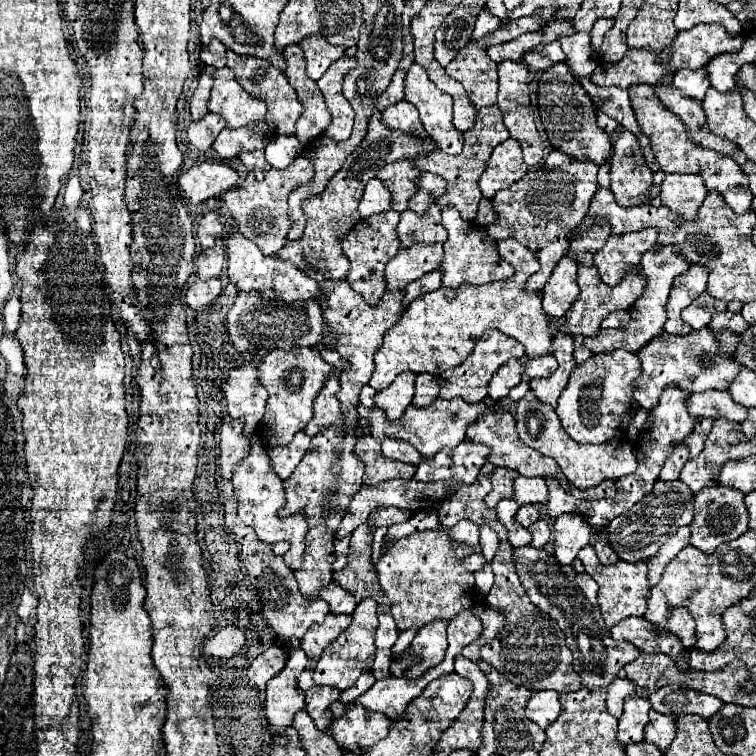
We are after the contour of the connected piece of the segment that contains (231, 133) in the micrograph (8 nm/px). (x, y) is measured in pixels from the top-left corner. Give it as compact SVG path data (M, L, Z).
M260 121L258 125L246 125L242 129L222 129L212 147L222 159L232 159L240 151L262 151L272 138L273 133L268 123Z

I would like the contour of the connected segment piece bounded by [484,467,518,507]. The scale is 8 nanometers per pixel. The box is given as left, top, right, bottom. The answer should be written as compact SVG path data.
M496 467L492 473L492 491L486 495L486 505L494 507L500 499L514 499L514 479L518 477L518 473L514 473L512 469L506 467Z

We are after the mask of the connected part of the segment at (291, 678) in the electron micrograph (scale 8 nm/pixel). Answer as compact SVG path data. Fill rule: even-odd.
M294 647L288 651L286 667L266 685L266 719L278 733L292 725L294 715L304 709L304 697L298 689L298 675L306 669L306 665L306 653L300 647Z

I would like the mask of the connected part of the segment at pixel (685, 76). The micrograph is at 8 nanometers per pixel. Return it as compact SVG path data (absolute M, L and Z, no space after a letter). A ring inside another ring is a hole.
M682 69L674 73L674 87L678 87L686 97L692 99L704 99L704 93L710 87L710 81L706 77L706 69L698 69L698 71L690 71L690 69Z

